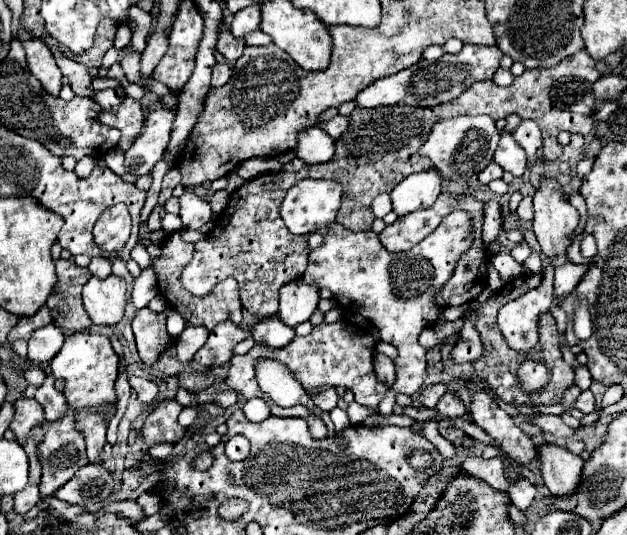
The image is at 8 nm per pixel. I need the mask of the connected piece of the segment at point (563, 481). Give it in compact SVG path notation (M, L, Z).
M542 442L538 448L540 474L554 496L568 496L576 490L584 460L572 454L568 448L560 448L550 442Z

